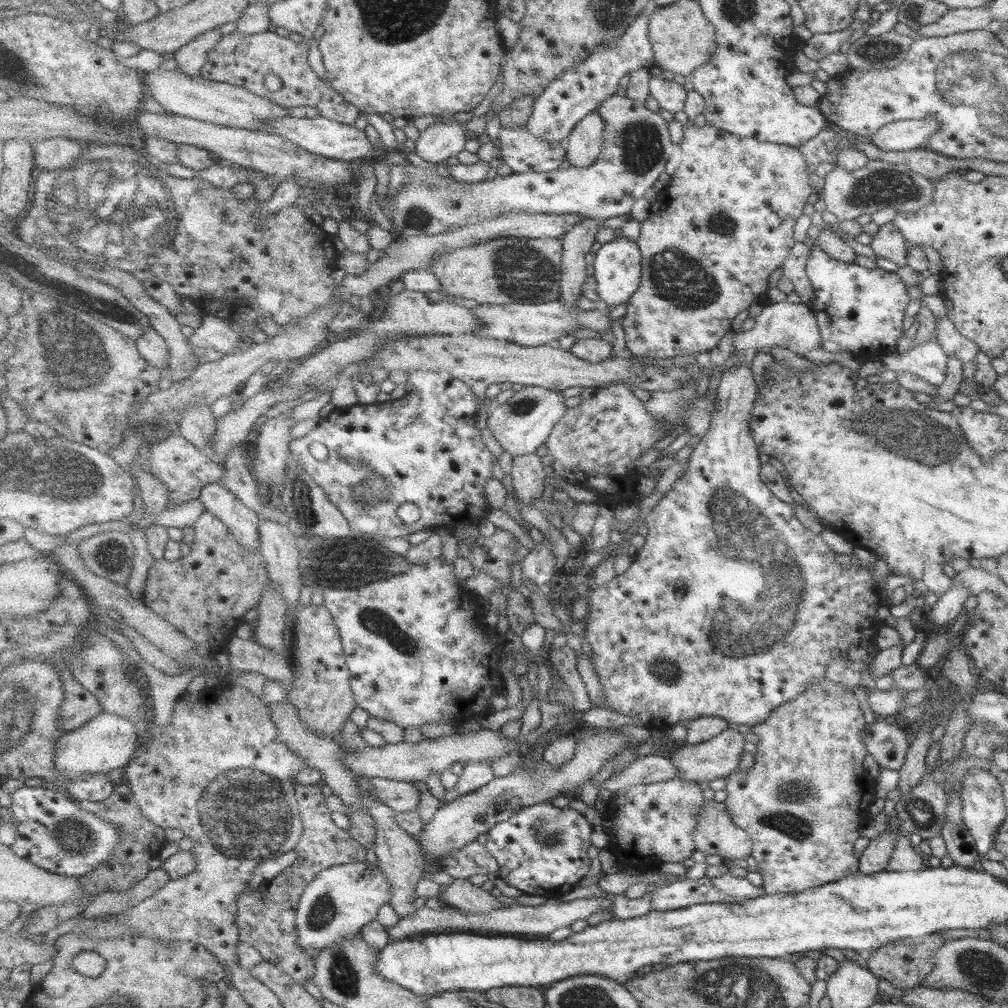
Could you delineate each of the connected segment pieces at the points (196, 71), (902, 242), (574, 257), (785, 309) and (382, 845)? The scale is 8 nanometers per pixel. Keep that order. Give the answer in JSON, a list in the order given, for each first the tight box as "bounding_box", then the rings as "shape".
[{"bounding_box":[174,27,222,75],"shape":[[[219,27],[193,38],[186,46],[183,46],[174,54],[178,70],[186,75],[201,75],[201,69],[206,64],[211,50],[214,50],[221,40],[222,35]]]},{"bounding_box":[869,221,907,266],"shape":[[[892,221],[878,227],[872,236],[869,246],[877,258],[887,259],[897,266],[905,266],[907,262],[906,240],[894,227]]]},{"bounding_box":[559,217,603,306],"shape":[[[586,217],[562,238],[564,246],[561,270],[562,293],[559,299],[567,306],[577,306],[579,296],[583,295],[584,285],[589,276],[585,258],[591,253],[593,244],[597,242],[597,234],[603,221]]]},{"bounding_box":[734,301,820,355],"shape":[[[787,301],[770,302],[754,318],[755,325],[751,330],[741,331],[734,336],[734,350],[778,346],[789,352],[801,355],[820,346],[820,336],[814,314],[808,304],[789,303]]]},{"bounding_box":[365,790,427,918],"shape":[[[368,790],[368,795],[370,800],[367,800],[365,805],[376,820],[377,838],[374,851],[378,866],[392,884],[392,897],[389,903],[393,905],[400,918],[405,918],[416,911],[417,885],[426,872],[425,866],[427,864],[422,854],[422,846],[420,846],[417,836],[409,834],[395,820],[395,815],[398,813],[396,810],[383,804],[380,800],[376,800],[372,796],[372,790]]]}]

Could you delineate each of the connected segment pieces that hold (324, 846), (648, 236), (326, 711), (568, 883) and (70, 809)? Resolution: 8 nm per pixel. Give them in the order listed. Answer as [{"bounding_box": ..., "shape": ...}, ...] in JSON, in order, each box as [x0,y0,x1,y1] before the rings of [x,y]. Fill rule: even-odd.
[{"bounding_box":[236,785,367,985],"shape":[[[296,785],[298,805],[302,812],[304,833],[296,851],[297,860],[286,868],[279,876],[264,880],[258,886],[248,884],[249,893],[243,893],[238,900],[236,923],[239,928],[239,940],[255,946],[269,961],[287,972],[297,983],[304,985],[316,976],[316,964],[309,954],[305,954],[299,946],[297,936],[297,911],[300,898],[307,885],[315,880],[322,870],[332,866],[365,862],[367,849],[363,843],[355,840],[347,829],[339,828],[331,818],[332,810],[321,792],[321,786]]]},{"bounding_box":[622,124,814,358],"shape":[[[705,124],[701,126],[689,126],[689,128],[683,129],[683,139],[680,142],[680,147],[678,150],[679,155],[681,155],[681,162],[675,172],[671,175],[671,181],[667,186],[667,203],[664,206],[653,207],[649,216],[642,222],[642,231],[640,237],[637,240],[640,250],[642,251],[642,281],[638,292],[631,297],[631,300],[628,302],[627,314],[623,317],[622,326],[625,332],[626,348],[627,353],[632,353],[637,357],[651,357],[651,358],[675,358],[676,356],[695,356],[699,352],[708,352],[711,350],[720,340],[721,337],[729,330],[731,320],[735,316],[739,315],[742,310],[746,310],[749,304],[753,303],[758,294],[767,293],[769,291],[767,278],[775,268],[779,268],[783,264],[783,260],[787,257],[790,248],[794,245],[794,238],[792,237],[792,228],[795,224],[796,218],[799,217],[802,213],[801,210],[803,205],[806,204],[807,196],[811,194],[814,190],[811,188],[808,181],[808,174],[806,172],[807,164],[805,163],[805,158],[797,147],[792,147],[789,145],[775,144],[772,142],[759,142],[756,138],[738,138],[733,134],[729,134],[724,130],[719,130],[713,126]]]},{"bounding_box":[288,604,357,738],"shape":[[[308,604],[300,609],[294,633],[298,640],[296,662],[300,664],[300,671],[294,672],[294,687],[288,693],[288,699],[293,706],[298,707],[301,720],[309,728],[335,738],[335,734],[344,730],[348,718],[357,706],[339,628],[325,605]]]},{"bounding_box":[485,802,595,899],"shape":[[[544,802],[522,808],[514,817],[498,822],[486,836],[485,846],[498,860],[498,877],[509,886],[523,893],[543,896],[546,899],[558,898],[571,892],[585,874],[591,870],[591,858],[587,850],[593,845],[595,826],[579,812],[568,806],[557,808],[551,802]]]},{"bounding_box":[10,785,122,877],"shape":[[[54,785],[23,786],[14,791],[11,797],[10,808],[20,834],[11,847],[21,858],[55,874],[82,877],[117,852],[122,832],[112,822],[83,810],[78,801]]]}]

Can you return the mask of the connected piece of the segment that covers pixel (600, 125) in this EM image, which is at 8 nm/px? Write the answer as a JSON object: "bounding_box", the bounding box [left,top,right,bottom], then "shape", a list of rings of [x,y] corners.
{"bounding_box":[566,108,605,168],"shape":[[[597,108],[573,129],[566,143],[566,158],[571,166],[587,168],[598,161],[604,147],[605,126]]]}

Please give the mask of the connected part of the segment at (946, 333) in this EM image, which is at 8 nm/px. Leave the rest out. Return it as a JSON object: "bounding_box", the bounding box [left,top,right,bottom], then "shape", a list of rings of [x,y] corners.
{"bounding_box":[934,316,978,364],"shape":[[[946,316],[942,318],[935,317],[934,323],[936,342],[947,356],[957,357],[961,364],[975,360],[978,346],[959,334],[951,320]]]}

